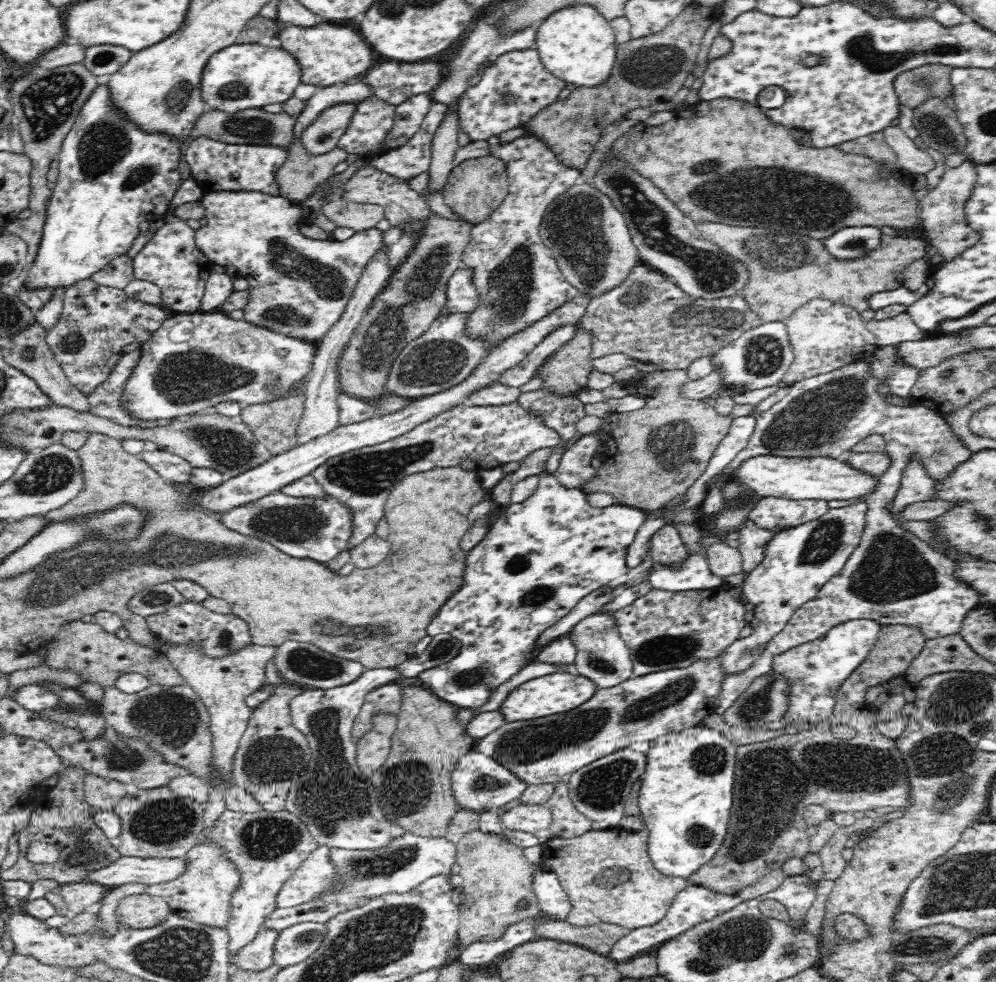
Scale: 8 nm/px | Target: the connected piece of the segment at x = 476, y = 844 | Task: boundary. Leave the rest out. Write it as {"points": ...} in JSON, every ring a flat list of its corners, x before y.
{"points":[[479,828,467,832,457,842,456,860,458,866,462,868,460,875,464,881,461,888,466,896,464,904,459,906,458,938,462,941,462,945,468,947,479,941,498,941,512,924,542,914,533,892,534,874,536,874,536,866,539,865,530,864,522,851,521,847,506,838,484,833]]}

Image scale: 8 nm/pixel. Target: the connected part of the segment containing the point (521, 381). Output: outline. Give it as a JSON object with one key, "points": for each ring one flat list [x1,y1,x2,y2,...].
{"points":[[566,324,566,326,560,326,554,332,550,332,523,361,516,364,514,368,504,370,498,378,498,383,520,389,520,386,524,386,530,382,531,378,537,376,538,370,549,362,550,356,555,354,562,344,572,340,578,330,580,327,576,324]]}

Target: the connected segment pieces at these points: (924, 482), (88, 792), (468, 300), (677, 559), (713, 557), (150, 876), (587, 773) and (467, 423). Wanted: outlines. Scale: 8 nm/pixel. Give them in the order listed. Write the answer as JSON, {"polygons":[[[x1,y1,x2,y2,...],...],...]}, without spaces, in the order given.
{"polygons":[[[915,455,902,474,898,507,910,506,912,502,929,501,936,496,936,482,922,466,922,459]],[[95,774,84,777,84,801,93,808,112,811,114,806,126,796,126,786,118,780,108,780]],[[461,266,453,272,446,288,446,306,440,310,440,316,454,313,468,313,478,308,480,295,472,283,474,271]],[[673,524,652,535,648,551,656,566,670,566,671,569,680,568,689,554,688,547]],[[724,541,707,547,705,557,710,565,710,572,722,578,743,572,741,552]],[[119,856,115,862,92,871,85,882,109,888,122,887,125,883,146,886,165,884,186,872,188,864,185,856,180,858]],[[617,749,592,764,583,766,570,775,568,792,579,813,590,820,594,830,606,830,620,826,625,815,625,802,630,796,634,783,642,778,647,757,645,754,631,749]],[[518,400,503,406,461,403,388,442,330,458,314,469,311,475,328,495,350,509,354,533,350,535,348,548,353,549,375,534,378,523,385,516,385,502,390,491,402,478,448,467,460,467,478,473,480,470,522,462,536,450,553,448,558,444,561,444,560,433,544,426,542,419,522,409]]]}

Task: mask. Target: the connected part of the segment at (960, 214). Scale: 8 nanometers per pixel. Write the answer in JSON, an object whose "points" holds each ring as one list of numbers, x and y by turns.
{"points":[[966,160,956,168,947,168,938,186,929,190,920,202,919,218,926,230,926,242,936,248,936,254,941,255,944,261,961,255,964,250,978,242,978,231,968,225,964,210,966,200,970,198,977,181,976,165]]}

